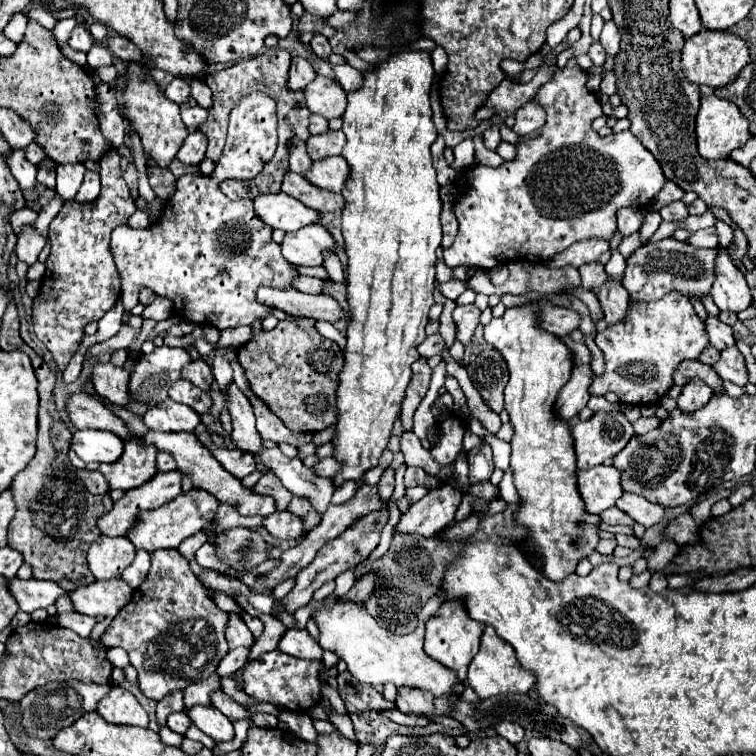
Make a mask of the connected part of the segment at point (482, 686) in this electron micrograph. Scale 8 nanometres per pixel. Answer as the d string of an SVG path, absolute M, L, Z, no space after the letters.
M486 625L482 639L480 639L480 651L468 667L468 679L466 681L478 693L480 699L488 699L488 697L500 695L500 693L528 693L530 687L536 683L536 675L532 671L524 669L518 663L514 649L508 643L504 643L504 639L500 639L496 635L492 625Z

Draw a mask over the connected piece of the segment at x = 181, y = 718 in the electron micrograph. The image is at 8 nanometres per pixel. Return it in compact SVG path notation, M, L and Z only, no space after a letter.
M180 711L180 713L172 713L172 715L168 715L166 725L168 725L174 733L184 735L184 733L188 731L188 727L190 727L190 719L184 715L184 711Z

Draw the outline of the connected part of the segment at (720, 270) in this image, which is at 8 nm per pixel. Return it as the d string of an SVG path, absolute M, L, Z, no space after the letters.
M716 247L714 259L714 283L710 289L710 297L714 299L720 311L740 313L742 309L750 307L752 293L746 285L746 279L732 263L728 251L724 247Z

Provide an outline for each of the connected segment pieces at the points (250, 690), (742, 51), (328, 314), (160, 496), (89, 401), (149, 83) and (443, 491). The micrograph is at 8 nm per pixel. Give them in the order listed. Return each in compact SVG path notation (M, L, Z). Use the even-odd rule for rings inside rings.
M274 649L250 661L242 669L242 691L250 695L256 703L270 701L286 707L288 711L308 711L320 703L320 681L318 681L320 661L304 661Z
M702 29L692 39L686 41L682 49L682 71L688 81L696 85L708 85L712 89L720 89L728 83L732 83L742 67L750 63L748 47L742 39L736 39L736 35L728 35L726 31L708 31Z
M260 287L260 291L256 291L256 301L272 309L282 309L292 315L324 319L328 323L342 319L342 309L338 301L328 295L306 295L296 289Z
M176 469L168 473L158 473L148 483L144 483L144 487L126 491L124 497L114 501L114 507L96 521L98 531L108 537L124 535L124 531L128 531L128 523L132 523L132 519L136 519L140 511L156 509L166 501L178 497L182 493L180 479L182 473Z
M74 393L66 397L66 413L70 417L70 423L76 429L108 429L114 431L120 439L132 437L126 429L126 423L116 417L104 403L100 403L96 397Z
M132 63L128 69L128 79L122 89L124 97L124 117L130 121L134 131L140 135L144 151L150 159L156 161L158 167L168 167L172 159L176 157L178 149L182 147L184 139L188 137L188 131L184 123L180 123L180 107L164 97L164 93L156 87L156 83L150 79L150 75L144 75L140 63Z
M438 485L428 491L408 513L402 515L396 531L420 533L424 537L438 535L454 521L454 513L462 503L462 493L450 485Z

